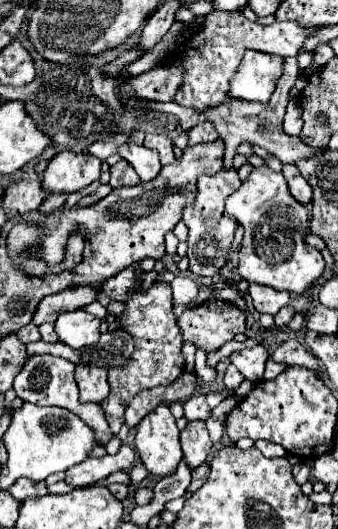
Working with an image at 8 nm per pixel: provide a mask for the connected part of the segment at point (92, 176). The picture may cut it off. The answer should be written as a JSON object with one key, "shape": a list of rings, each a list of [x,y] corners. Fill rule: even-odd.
{"shape":[[[59,152],[43,172],[41,188],[45,194],[71,194],[99,180],[101,160],[89,154]]]}

